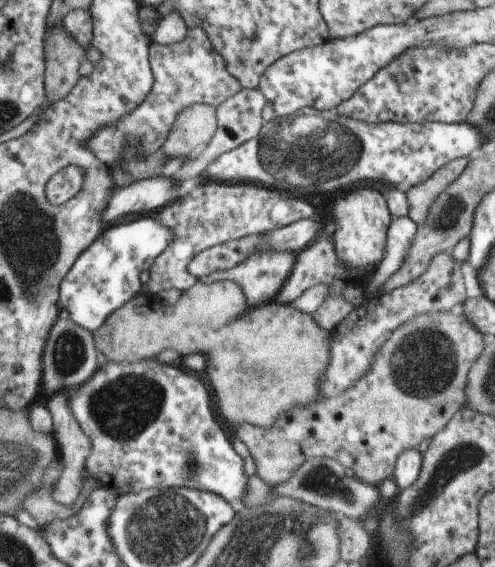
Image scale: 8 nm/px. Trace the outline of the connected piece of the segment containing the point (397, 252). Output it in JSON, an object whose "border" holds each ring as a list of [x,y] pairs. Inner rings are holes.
{"border":[[[392,217],[387,230],[387,248],[384,249],[383,261],[375,266],[365,293],[372,296],[379,286],[399,268],[403,256],[409,250],[413,236],[416,235],[416,230],[416,224],[411,222],[409,217]]]}

